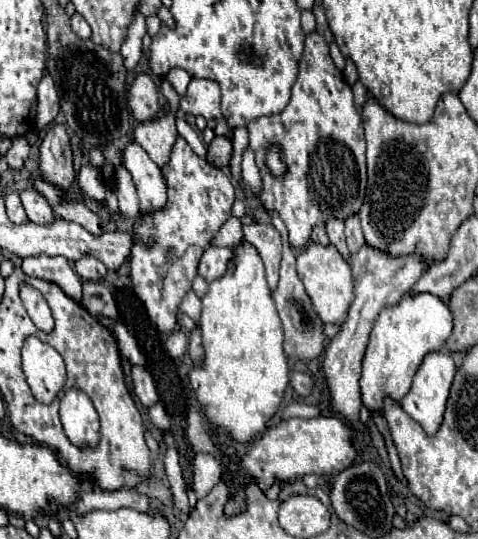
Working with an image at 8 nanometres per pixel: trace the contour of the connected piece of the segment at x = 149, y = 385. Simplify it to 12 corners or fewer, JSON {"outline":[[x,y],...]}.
{"outline":[[131,365],[133,391],[145,407],[159,401],[145,367]]}

